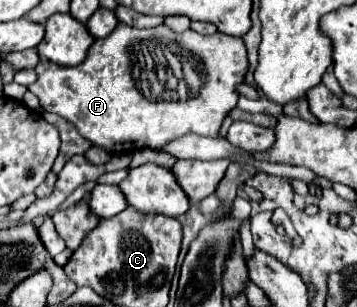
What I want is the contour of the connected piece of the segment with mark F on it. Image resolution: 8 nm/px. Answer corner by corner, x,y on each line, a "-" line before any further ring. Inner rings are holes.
119,23
109,37
93,41
85,61
77,67
61,67
41,59
35,67
37,81
29,89
37,95
45,111
57,113
71,121
77,131
95,147
101,147
111,154
123,154
123,151
131,154
132,150
145,147
161,149
163,145
175,141
175,137
189,133
201,137
221,137
221,123
225,115
235,109
239,99
235,85
243,81
247,67
249,61
241,37
231,37
225,33
207,37
195,33
193,29
177,35
165,25
153,29
135,29
-
151,39
177,43
179,49
187,49
187,53
195,53
195,57
203,61
207,69
207,81
203,83
203,89
191,97
191,101
175,101
175,105
167,105
167,101
157,101
149,89
143,89
141,81
145,79
143,75
147,69
139,47

